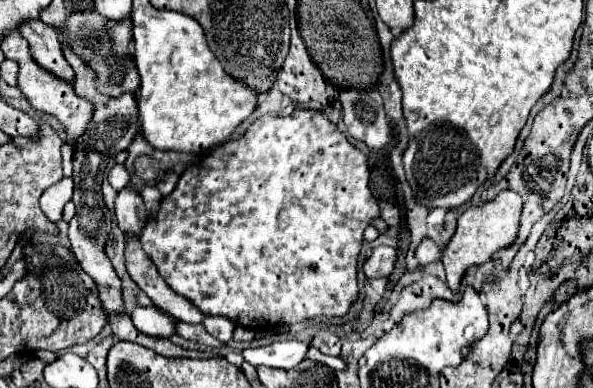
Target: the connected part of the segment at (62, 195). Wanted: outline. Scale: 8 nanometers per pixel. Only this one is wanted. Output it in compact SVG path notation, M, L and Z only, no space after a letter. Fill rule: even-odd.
M64 177L60 183L48 187L40 197L40 207L52 223L58 223L62 219L62 207L72 199L72 189L74 181L70 177Z

